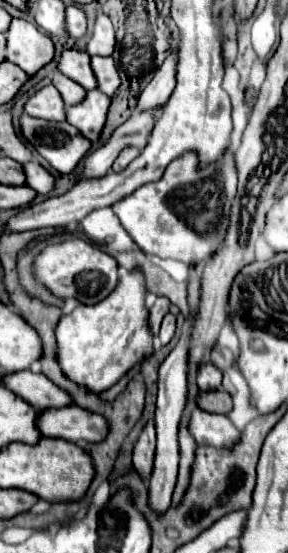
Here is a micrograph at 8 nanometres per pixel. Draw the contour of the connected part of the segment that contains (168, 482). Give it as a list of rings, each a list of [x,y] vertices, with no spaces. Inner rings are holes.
[[[188,334],[182,336],[178,346],[170,352],[170,356],[160,366],[160,378],[158,378],[158,402],[156,402],[156,432],[158,432],[158,446],[156,446],[156,458],[154,458],[154,470],[150,476],[150,488],[148,488],[148,506],[158,514],[166,512],[170,508],[170,498],[176,486],[178,476],[178,424],[182,418],[182,412],[186,408],[186,392],[188,392],[188,380],[186,380],[186,356],[188,356]]]

